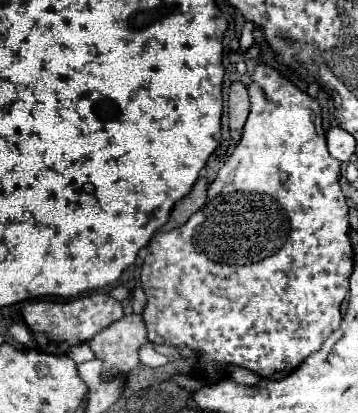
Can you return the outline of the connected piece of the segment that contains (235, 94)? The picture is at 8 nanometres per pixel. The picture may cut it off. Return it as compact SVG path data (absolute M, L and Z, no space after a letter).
M232 82L230 94L228 94L228 114L230 114L230 134L238 142L244 122L250 114L250 100L248 90L242 82Z

